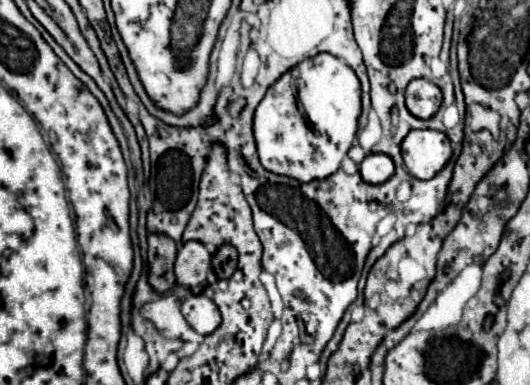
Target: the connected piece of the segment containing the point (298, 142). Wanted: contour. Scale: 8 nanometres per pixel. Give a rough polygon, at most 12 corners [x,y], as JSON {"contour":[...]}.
{"contour":[[332,54],[294,66],[254,114],[266,170],[340,168],[360,80]]}

